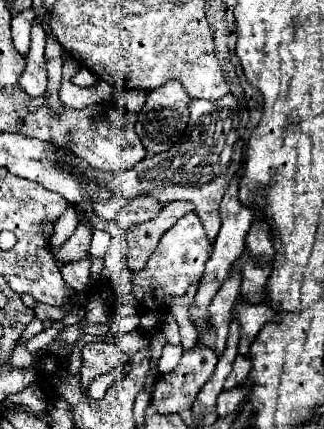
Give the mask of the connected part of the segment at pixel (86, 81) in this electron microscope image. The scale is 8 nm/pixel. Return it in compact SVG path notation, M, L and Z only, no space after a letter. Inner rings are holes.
M79 68L79 70L73 74L71 81L80 87L95 86L95 84L97 84L97 78L95 78L89 70L85 70L85 68Z

